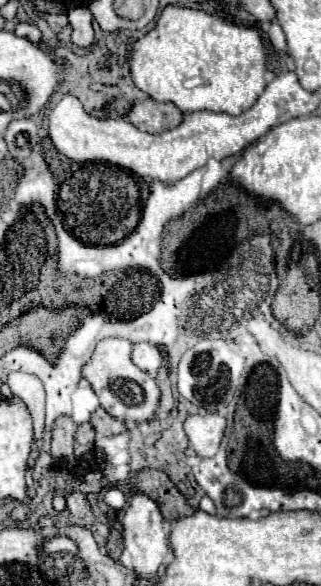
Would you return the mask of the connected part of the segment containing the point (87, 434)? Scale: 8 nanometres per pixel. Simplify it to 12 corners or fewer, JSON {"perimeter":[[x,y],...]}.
{"perimeter":[[90,423],[80,425],[76,441],[82,445],[94,443],[94,429]]}

